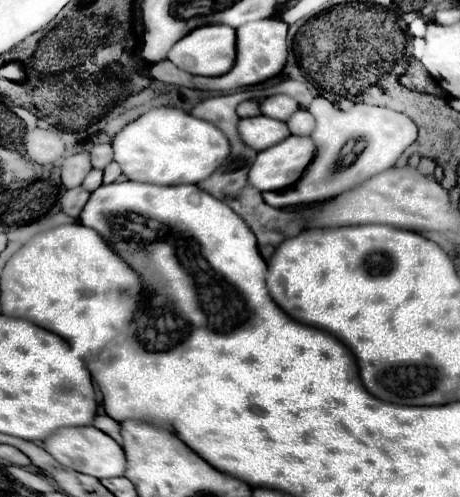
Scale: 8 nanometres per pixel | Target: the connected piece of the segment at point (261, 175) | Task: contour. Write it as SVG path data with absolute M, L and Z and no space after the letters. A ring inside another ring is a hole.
M289 136L283 142L257 154L249 170L249 184L259 192L283 190L295 184L315 154L309 136Z

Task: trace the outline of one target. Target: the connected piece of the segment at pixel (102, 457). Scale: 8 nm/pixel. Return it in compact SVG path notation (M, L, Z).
M87 426L87 428L61 428L59 432L55 432L55 436L49 436L45 442L45 450L65 468L95 476L99 480L103 478L115 478L115 476L123 476L125 474L125 454L121 450L121 446L107 436L105 432Z

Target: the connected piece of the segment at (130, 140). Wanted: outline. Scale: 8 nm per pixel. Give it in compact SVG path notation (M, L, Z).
M153 108L127 124L113 138L115 162L129 180L149 184L197 184L209 178L229 156L229 140L209 124L181 108Z

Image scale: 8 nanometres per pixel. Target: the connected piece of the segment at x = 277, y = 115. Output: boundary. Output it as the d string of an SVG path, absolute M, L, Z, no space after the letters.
M277 94L277 96L269 96L261 102L261 114L271 116L275 120L289 120L291 114L299 110L299 104L295 98L285 96L285 94Z

